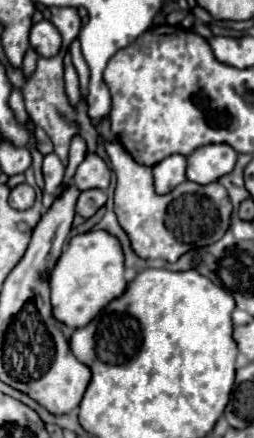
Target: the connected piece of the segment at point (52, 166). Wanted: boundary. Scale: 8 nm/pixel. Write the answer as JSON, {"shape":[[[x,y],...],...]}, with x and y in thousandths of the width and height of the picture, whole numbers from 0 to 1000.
{"shape":[[[220,352],[173,356],[173,438],[220,447],[236,438],[252,411],[252,379]]]}

